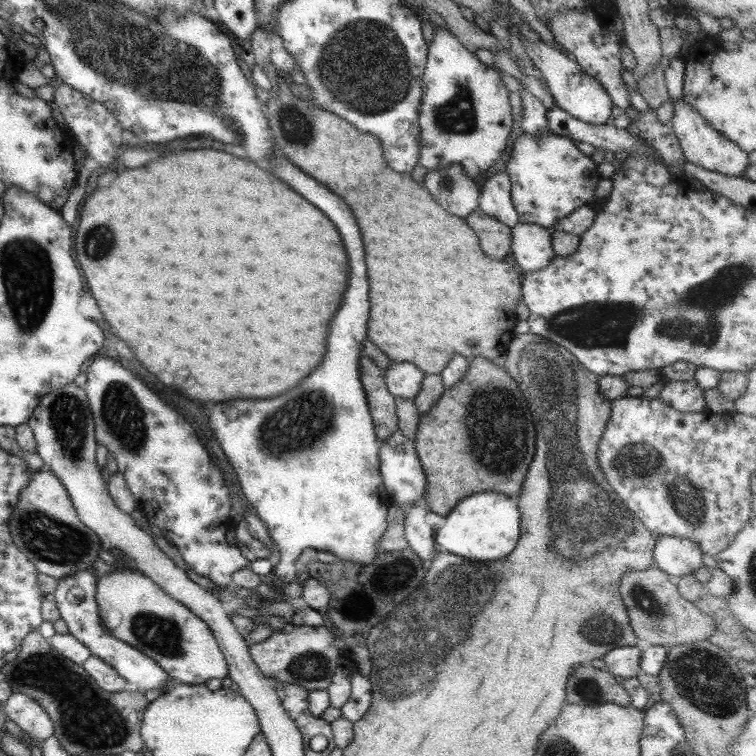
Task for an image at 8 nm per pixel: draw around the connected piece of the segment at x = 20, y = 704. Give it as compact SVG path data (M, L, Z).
M12 693L2 704L2 709L7 712L8 718L32 739L42 743L54 734L54 725L49 715L31 696Z

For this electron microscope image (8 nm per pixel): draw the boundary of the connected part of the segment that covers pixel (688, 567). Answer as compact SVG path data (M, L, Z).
M658 536L653 558L660 570L676 579L698 571L704 565L702 554L700 547L687 538Z

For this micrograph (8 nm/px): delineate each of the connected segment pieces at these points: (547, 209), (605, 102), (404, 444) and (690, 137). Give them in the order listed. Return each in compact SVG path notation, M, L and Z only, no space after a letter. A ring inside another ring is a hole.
M551 132L523 133L514 140L512 150L505 172L511 180L511 199L520 223L550 229L578 207L588 205L596 198L594 190L603 177L598 165L572 139Z
M528 41L524 47L526 54L532 59L534 66L540 70L544 80L546 80L557 108L568 112L582 122L594 126L611 122L613 102L610 100L610 96L608 96L600 81L584 72L577 61L542 41L537 43Z
M400 431L381 443L380 472L386 492L395 504L410 508L427 494L426 476L410 441Z
M684 100L674 101L674 115L670 122L687 162L706 170L719 172L726 176L743 176L749 161L749 153L744 152L736 143L715 131L708 121Z

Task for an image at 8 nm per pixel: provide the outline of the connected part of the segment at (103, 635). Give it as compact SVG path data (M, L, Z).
M89 568L68 574L60 579L58 588L54 592L61 619L68 625L69 633L90 649L92 655L109 664L134 690L144 692L163 687L170 680L169 674L158 666L155 660L137 648L118 640L105 624L101 623L99 604L96 600L97 577L92 571L92 568Z

